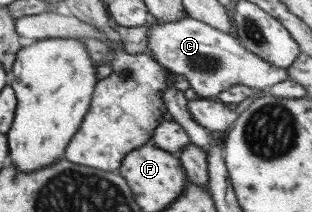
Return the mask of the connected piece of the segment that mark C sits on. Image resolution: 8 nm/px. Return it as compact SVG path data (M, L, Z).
M187 16L175 22L157 23L153 27L147 27L147 46L145 48L162 67L171 70L173 75L182 77L188 83L189 88L195 92L197 98L201 99L215 97L231 86L242 85L250 89L266 91L275 84L290 80L284 68L277 68L265 59L245 50L233 34L225 34L221 30L207 26L205 22L199 22Z

